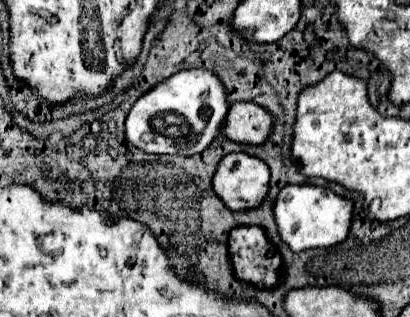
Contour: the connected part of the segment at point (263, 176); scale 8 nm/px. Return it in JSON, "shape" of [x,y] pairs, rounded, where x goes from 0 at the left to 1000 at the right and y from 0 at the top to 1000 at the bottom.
{"shape":[[[598,479],[549,492],[520,562],[529,618],[563,662],[617,662],[656,606],[656,524]]]}

